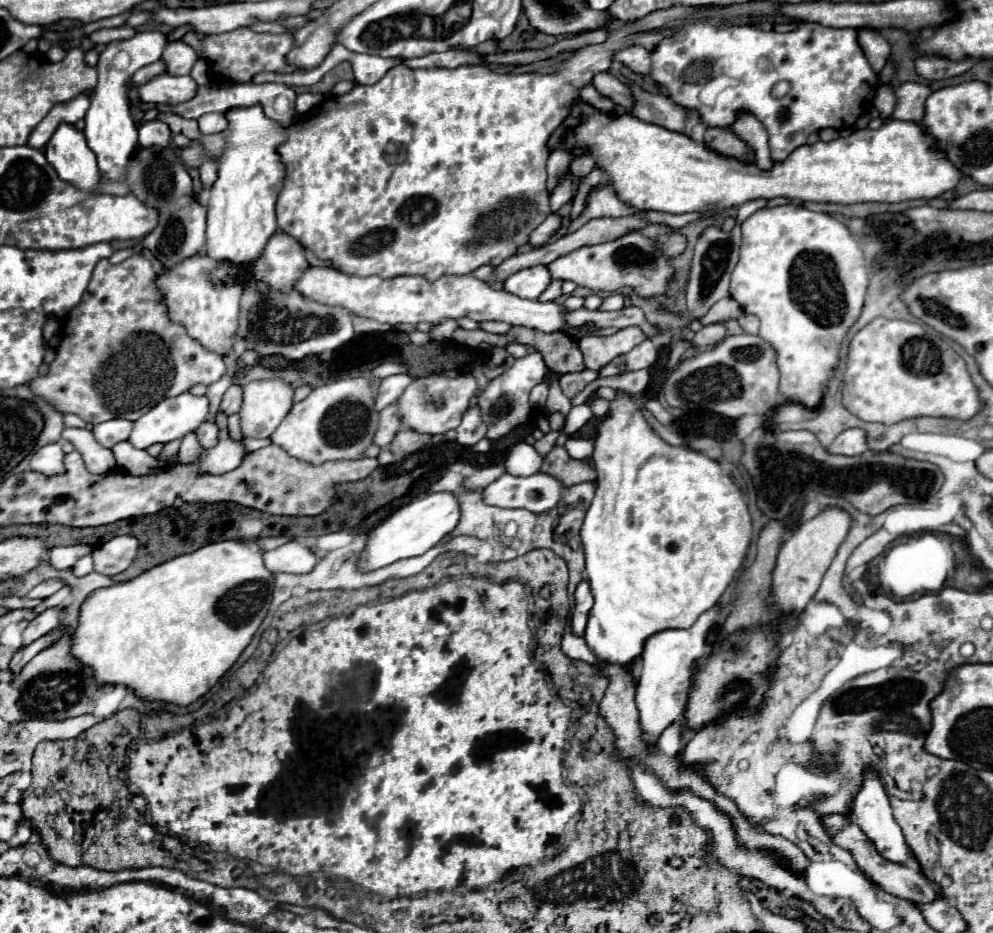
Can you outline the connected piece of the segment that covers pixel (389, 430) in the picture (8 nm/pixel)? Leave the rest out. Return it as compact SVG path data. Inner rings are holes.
M391 404L387 406L385 410L381 410L379 414L379 426L377 426L377 432L375 432L375 438L373 438L373 444L375 446L387 446L393 436L397 434L399 430L399 420L397 420L397 406Z

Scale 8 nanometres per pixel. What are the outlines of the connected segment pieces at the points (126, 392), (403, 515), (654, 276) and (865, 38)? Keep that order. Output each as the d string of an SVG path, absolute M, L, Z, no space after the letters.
M139 254L123 260L121 264L109 264L101 260L91 276L89 288L81 302L65 316L61 344L57 348L57 358L49 366L49 374L35 378L31 388L37 396L51 402L63 414L77 414L89 424L99 424L113 418L137 420L161 400L189 392L195 384L213 384L225 374L223 356L209 352L195 338L191 338L185 326L171 322L167 306L163 304L163 294L157 288L157 274L151 262Z
M433 492L423 494L409 504L397 508L391 516L387 516L379 526L375 526L367 534L367 544L359 554L357 568L359 572L373 572L383 566L389 566L401 558L413 558L425 554L429 548L439 544L439 540L449 534L459 520L459 504L449 492Z
M639 232L625 234L615 242L583 246L547 264L547 268L553 280L571 280L577 286L587 286L595 292L601 290L615 292L623 286L633 286L639 292L639 296L655 296L667 292L667 284L673 274L669 258L665 258L659 250L655 250L655 242L651 238L645 238Z
M859 30L859 46L875 74L879 74L891 52L887 40L877 30Z

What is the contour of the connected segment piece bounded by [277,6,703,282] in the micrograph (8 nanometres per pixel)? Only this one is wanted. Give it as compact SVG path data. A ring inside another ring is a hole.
M673 6L667 10L651 12L649 16L627 24L621 30L609 34L607 42L597 46L585 46L577 50L567 62L563 62L561 70L553 74L497 74L489 66L459 66L455 70L447 68L431 68L431 70L411 70L403 64L391 68L377 84L373 86L355 86L343 96L325 99L313 112L303 116L297 124L287 128L287 140L279 146L279 158L283 166L287 166L287 178L283 180L283 190L277 198L277 224L279 230L287 230L293 238L299 238L307 250L311 250L319 260L329 260L337 270L353 276L379 276L379 278L395 278L395 276L423 276L429 282L439 280L441 276L465 276L475 272L477 268L491 264L499 266L499 262L513 256L523 244L529 242L531 232L551 214L549 208L549 190L547 190L547 158L551 154L549 138L561 126L563 118L569 114L569 104L579 98L579 88L591 82L591 78L599 72L607 72L611 66L611 56L615 50L627 48L627 38L637 32L657 30L669 20L685 18L703 8L687 8Z

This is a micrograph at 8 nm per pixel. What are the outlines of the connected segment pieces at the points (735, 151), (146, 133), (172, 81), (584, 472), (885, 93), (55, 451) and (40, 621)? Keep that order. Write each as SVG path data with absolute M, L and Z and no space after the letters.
M707 128L705 142L707 146L711 146L711 150L719 150L719 154L727 154L731 158L743 160L745 154L749 154L749 148L745 146L745 142L741 142L733 132L723 128Z
M153 120L139 126L139 146L141 148L167 148L171 142L171 130L165 122Z
M159 74L151 78L147 84L137 86L137 94L143 102L179 104L183 100L191 100L195 92L197 92L197 84L191 76Z
M555 446L547 454L539 472L559 478L559 482L563 482L563 486L573 486L573 484L597 478L595 470L589 464L589 458L587 460L573 460L563 446Z
M881 84L877 90L877 96L873 100L875 108L879 110L879 116L883 122L891 120L891 110L895 108L895 94L893 94L893 86L889 84Z
M47 444L43 448L39 448L33 458L31 458L31 470L41 472L45 476L55 476L55 474L63 474L65 466L63 466L63 458L65 452L61 450L61 444Z
M57 606L57 608L41 612L35 620L31 620L29 626L23 632L23 646L29 646L35 640L39 640L41 636L45 636L51 630L55 630L59 626L59 612L61 612L61 608Z

